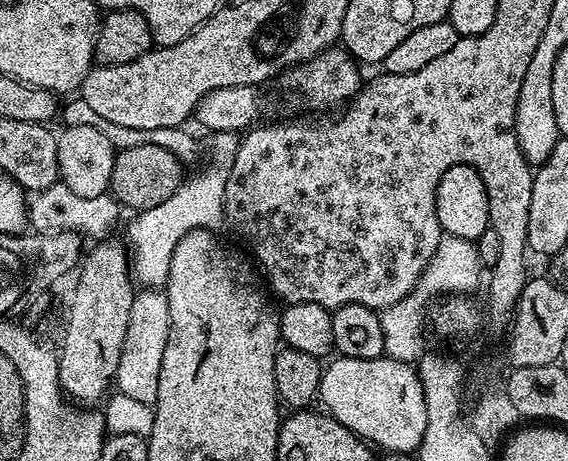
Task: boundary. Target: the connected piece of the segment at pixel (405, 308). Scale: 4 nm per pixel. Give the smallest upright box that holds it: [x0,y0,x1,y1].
[379,236,481,364]

